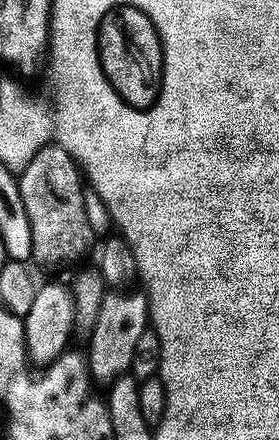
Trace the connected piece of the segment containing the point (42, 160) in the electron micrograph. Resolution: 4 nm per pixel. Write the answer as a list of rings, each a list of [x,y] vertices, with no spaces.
[[[47,145],[36,149],[34,158],[29,161],[19,176],[19,189],[25,205],[25,212],[29,217],[32,231],[33,250],[32,259],[43,264],[57,264],[67,262],[83,255],[96,241],[95,231],[89,225],[89,218],[85,211],[85,186],[78,164],[72,156],[59,145]]]

